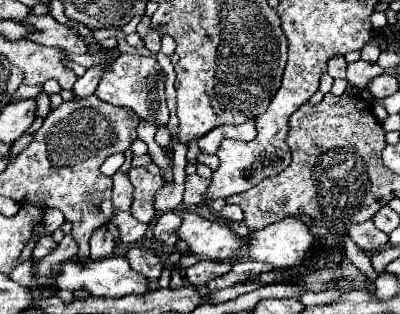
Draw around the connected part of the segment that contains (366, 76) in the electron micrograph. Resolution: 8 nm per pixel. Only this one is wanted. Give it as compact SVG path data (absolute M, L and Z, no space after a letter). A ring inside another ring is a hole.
M358 60L358 62L347 64L346 79L349 79L349 83L362 91L373 78L383 73L383 68L380 68L378 64L368 64L364 60Z

